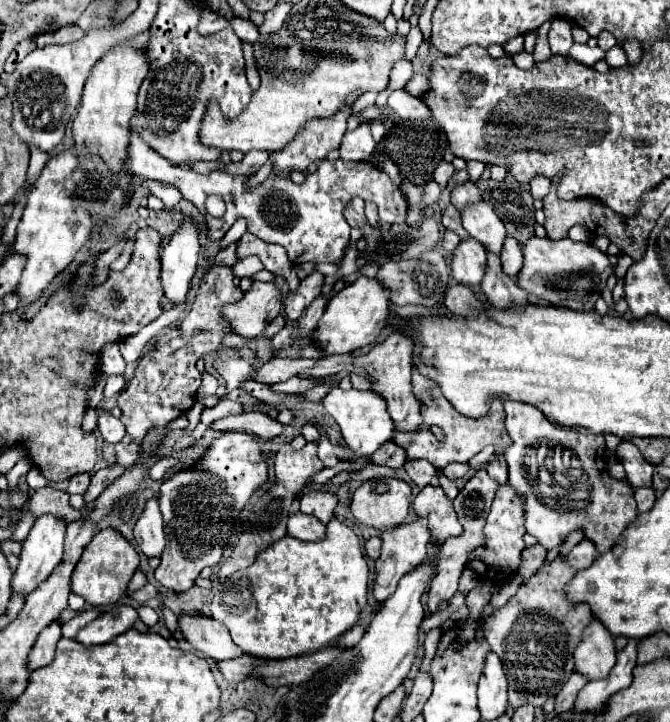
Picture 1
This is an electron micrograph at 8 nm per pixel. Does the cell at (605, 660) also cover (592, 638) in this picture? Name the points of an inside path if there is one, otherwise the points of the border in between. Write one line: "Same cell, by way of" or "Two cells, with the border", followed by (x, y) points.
Same cell, by way of (605, 654)

